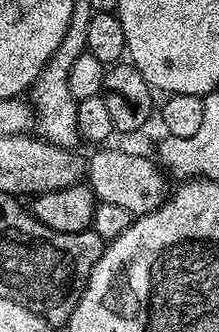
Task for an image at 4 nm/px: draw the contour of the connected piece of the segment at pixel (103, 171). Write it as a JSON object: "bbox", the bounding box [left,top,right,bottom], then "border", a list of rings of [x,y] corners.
{"bbox":[86,148,170,216],"border":[[[108,148],[97,149],[100,151],[92,159],[89,157],[86,162],[87,185],[91,186],[92,193],[100,202],[118,204],[134,216],[149,214],[163,206],[165,198],[170,193],[169,179],[151,157],[143,158],[142,155],[131,154],[128,150],[104,149]]]}

